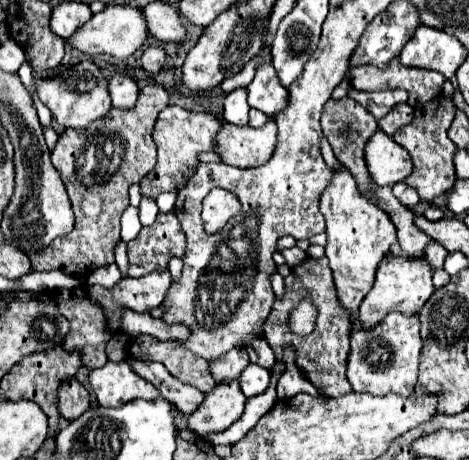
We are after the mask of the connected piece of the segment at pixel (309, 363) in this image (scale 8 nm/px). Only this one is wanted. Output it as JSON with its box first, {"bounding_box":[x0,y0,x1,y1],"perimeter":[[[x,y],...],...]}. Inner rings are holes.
{"bounding_box":[264,256,352,398],"perimeter":[[[326,256],[320,258],[320,260],[306,258],[302,264],[294,266],[290,276],[286,278],[286,296],[276,298],[274,312],[270,312],[270,316],[268,316],[266,324],[264,324],[264,338],[272,346],[272,350],[274,350],[278,360],[282,360],[282,346],[292,344],[296,348],[296,364],[300,366],[304,376],[322,394],[326,394],[330,398],[338,398],[338,396],[344,396],[344,394],[352,392],[350,382],[346,378],[346,360],[348,360],[348,350],[350,350],[350,328],[352,328],[350,324],[352,324],[350,314],[338,302],[334,276],[330,272]],[[306,298],[310,298],[310,302],[318,310],[316,328],[306,336],[298,336],[298,334],[294,334],[290,330],[288,322],[290,322],[292,310]]]}

